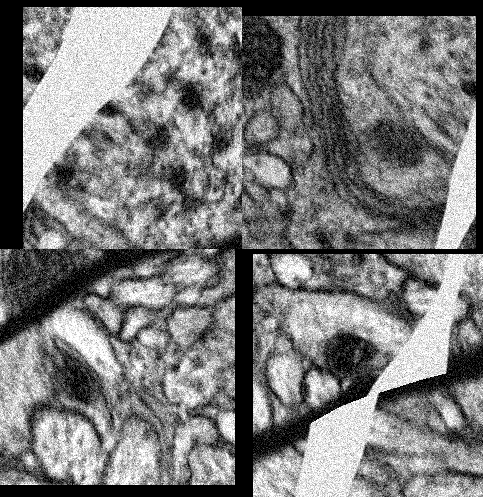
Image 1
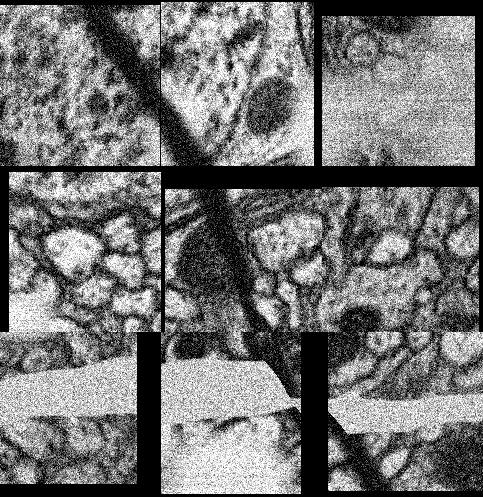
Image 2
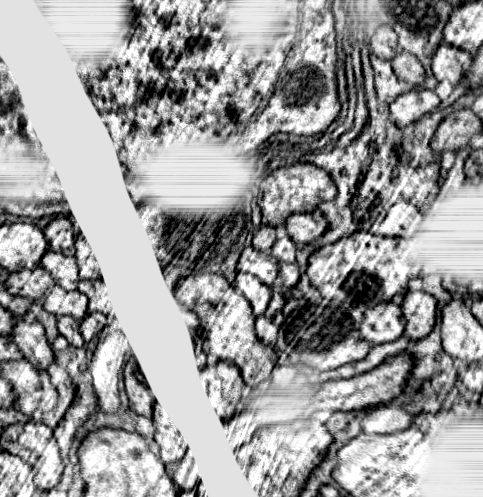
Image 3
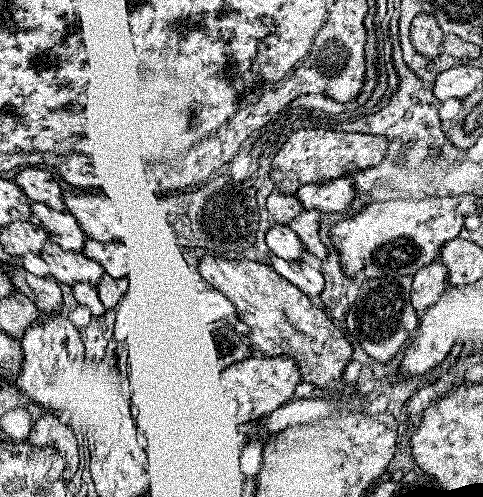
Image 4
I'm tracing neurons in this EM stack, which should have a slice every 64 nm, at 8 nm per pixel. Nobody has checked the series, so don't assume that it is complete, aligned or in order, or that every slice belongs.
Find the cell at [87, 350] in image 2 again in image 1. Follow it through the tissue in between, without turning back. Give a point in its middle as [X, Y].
[184, 324]

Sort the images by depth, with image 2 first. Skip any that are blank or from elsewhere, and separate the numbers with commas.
2, 3, 1, 4

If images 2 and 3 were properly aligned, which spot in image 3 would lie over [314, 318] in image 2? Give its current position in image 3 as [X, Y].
[313, 276]

